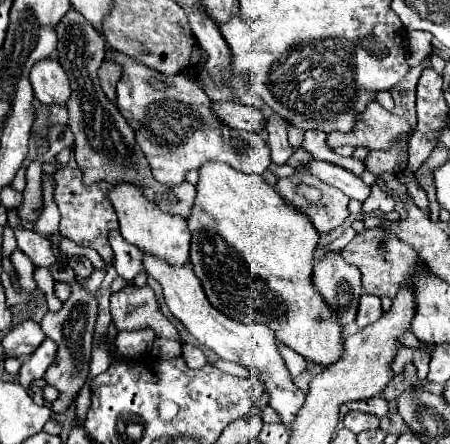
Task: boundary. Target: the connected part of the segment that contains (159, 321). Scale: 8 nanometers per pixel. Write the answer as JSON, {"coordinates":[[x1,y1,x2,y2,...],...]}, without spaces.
{"coordinates":[[128,284,120,292,112,294,110,312,112,322,118,330,150,328,156,332,158,338,170,338,182,342,174,324,162,314,156,294,148,284,146,286]]}

